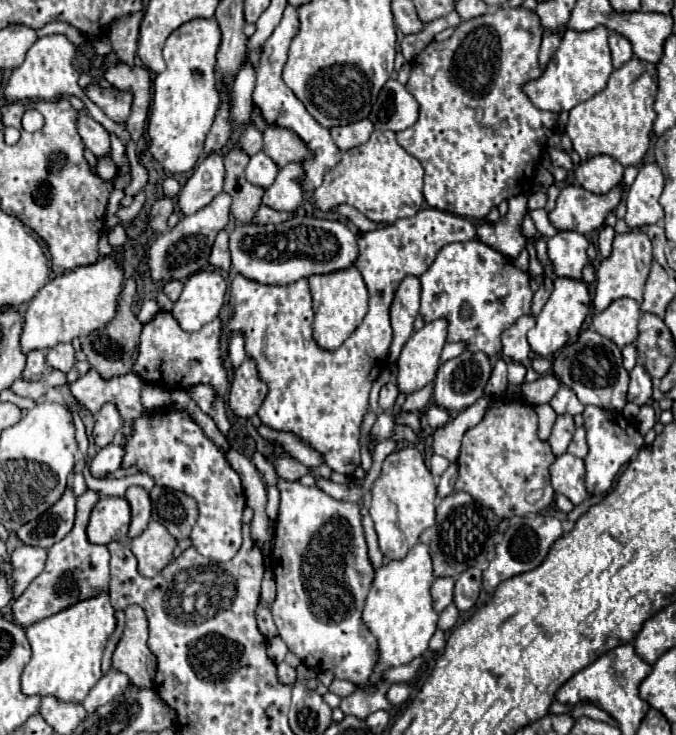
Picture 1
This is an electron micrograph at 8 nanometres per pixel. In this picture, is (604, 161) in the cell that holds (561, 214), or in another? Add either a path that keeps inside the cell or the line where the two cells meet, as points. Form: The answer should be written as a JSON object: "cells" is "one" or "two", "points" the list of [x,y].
{"cells":"two","points":[[575,182],[584,187],[584,189],[587,189],[588,191],[595,193],[596,195],[609,194],[610,191],[614,190],[614,187],[620,185]]}

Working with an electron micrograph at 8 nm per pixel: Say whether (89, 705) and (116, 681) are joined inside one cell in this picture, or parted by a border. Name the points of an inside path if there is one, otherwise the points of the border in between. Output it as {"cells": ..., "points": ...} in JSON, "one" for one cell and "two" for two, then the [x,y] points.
{"cells":"one","points":[[110,693]]}

